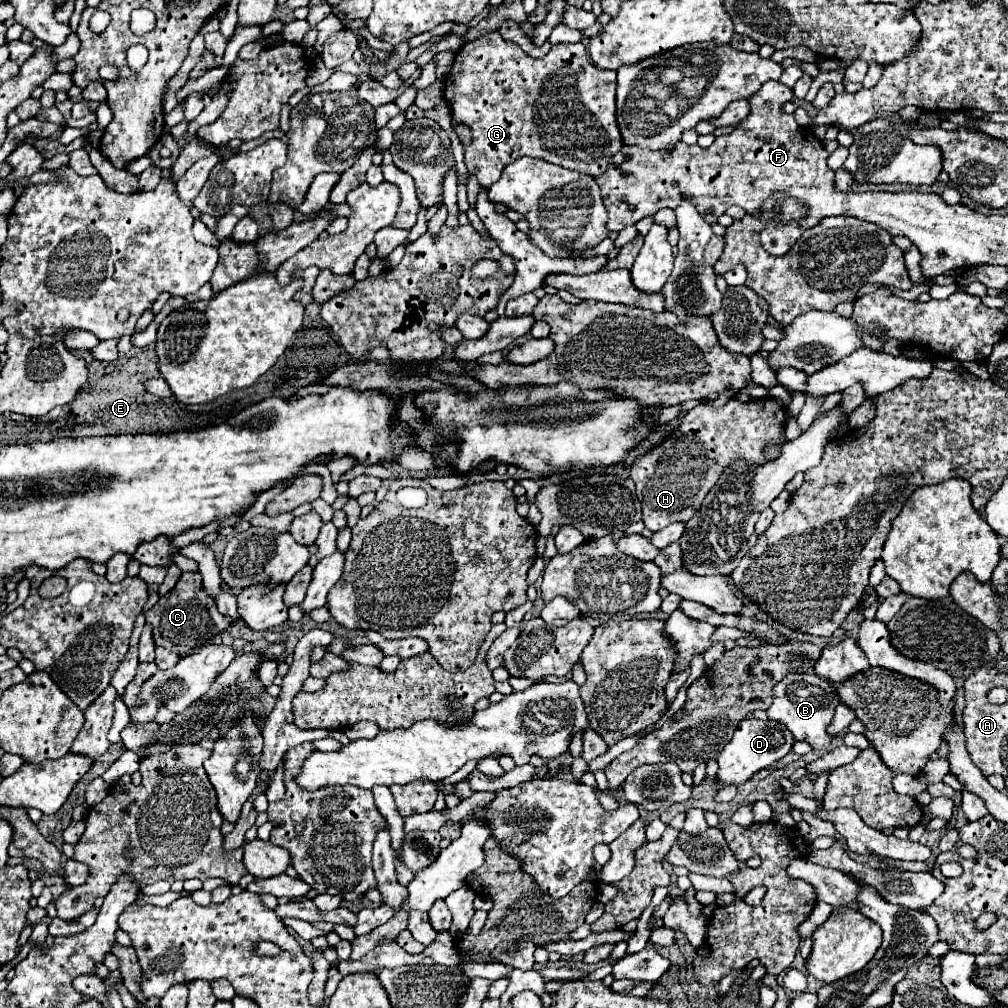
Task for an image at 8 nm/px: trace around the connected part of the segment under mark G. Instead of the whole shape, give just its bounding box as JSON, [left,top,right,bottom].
[445,31,623,189]

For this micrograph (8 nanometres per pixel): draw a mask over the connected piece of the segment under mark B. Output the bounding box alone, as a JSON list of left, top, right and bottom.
[767,673,839,747]

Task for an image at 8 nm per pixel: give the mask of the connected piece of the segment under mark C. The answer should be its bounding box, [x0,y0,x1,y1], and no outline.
[145,571,233,655]

